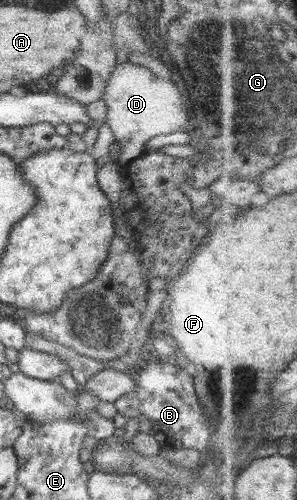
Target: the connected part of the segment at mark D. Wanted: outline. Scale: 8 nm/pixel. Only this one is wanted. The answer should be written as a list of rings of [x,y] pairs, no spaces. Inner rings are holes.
[[[129,59],[110,68],[99,100],[107,109],[104,122],[112,131],[114,141],[119,144],[118,163],[121,166],[144,153],[144,143],[151,137],[193,130],[191,117],[187,119],[188,110],[183,106],[181,95],[173,82],[165,81]]]

